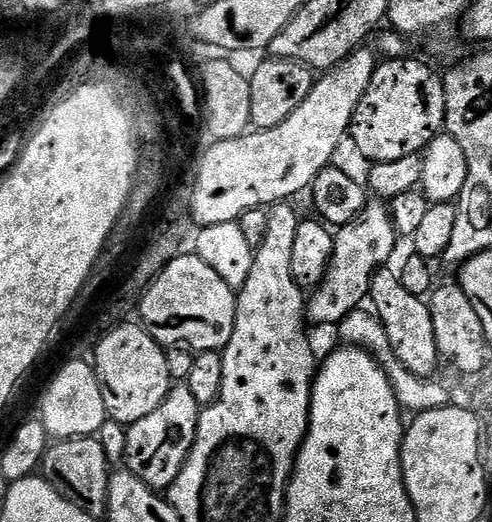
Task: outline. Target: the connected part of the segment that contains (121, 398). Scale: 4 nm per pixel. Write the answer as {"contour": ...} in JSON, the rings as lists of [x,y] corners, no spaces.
{"contour":[[[140,324],[114,326],[97,342],[91,364],[97,370],[99,391],[103,391],[103,407],[108,420],[128,427],[165,402],[171,382],[167,371],[165,349]]]}

